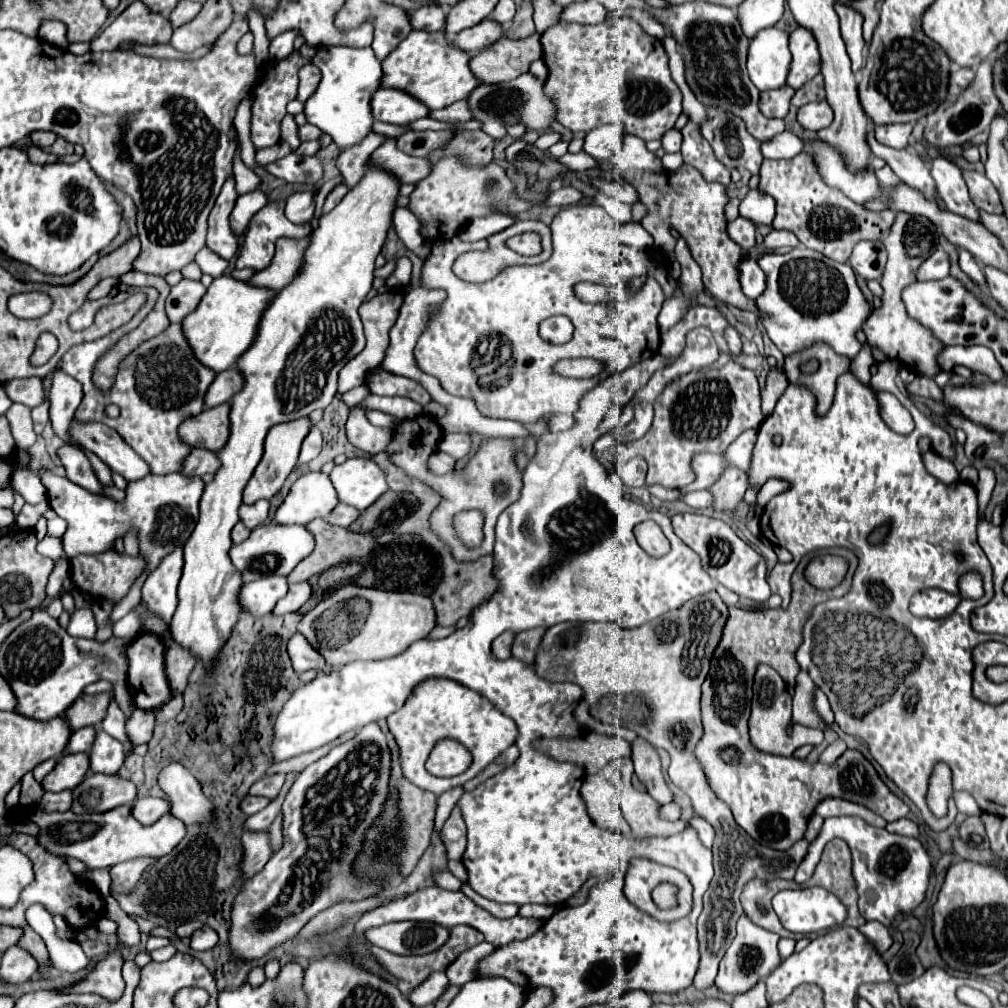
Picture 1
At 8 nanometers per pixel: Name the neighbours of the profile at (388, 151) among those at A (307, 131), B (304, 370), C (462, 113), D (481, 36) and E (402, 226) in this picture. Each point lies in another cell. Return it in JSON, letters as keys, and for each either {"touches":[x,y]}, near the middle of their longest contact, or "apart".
{"A":"apart","B":{"touches":[386,171]},"C":"apart","D":"apart","E":"apart"}

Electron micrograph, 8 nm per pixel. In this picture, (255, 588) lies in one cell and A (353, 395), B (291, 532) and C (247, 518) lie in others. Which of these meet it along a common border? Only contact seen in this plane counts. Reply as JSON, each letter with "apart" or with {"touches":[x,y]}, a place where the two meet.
{"A":"apart","B":{"touches":[265,576]},"C":"apart"}

